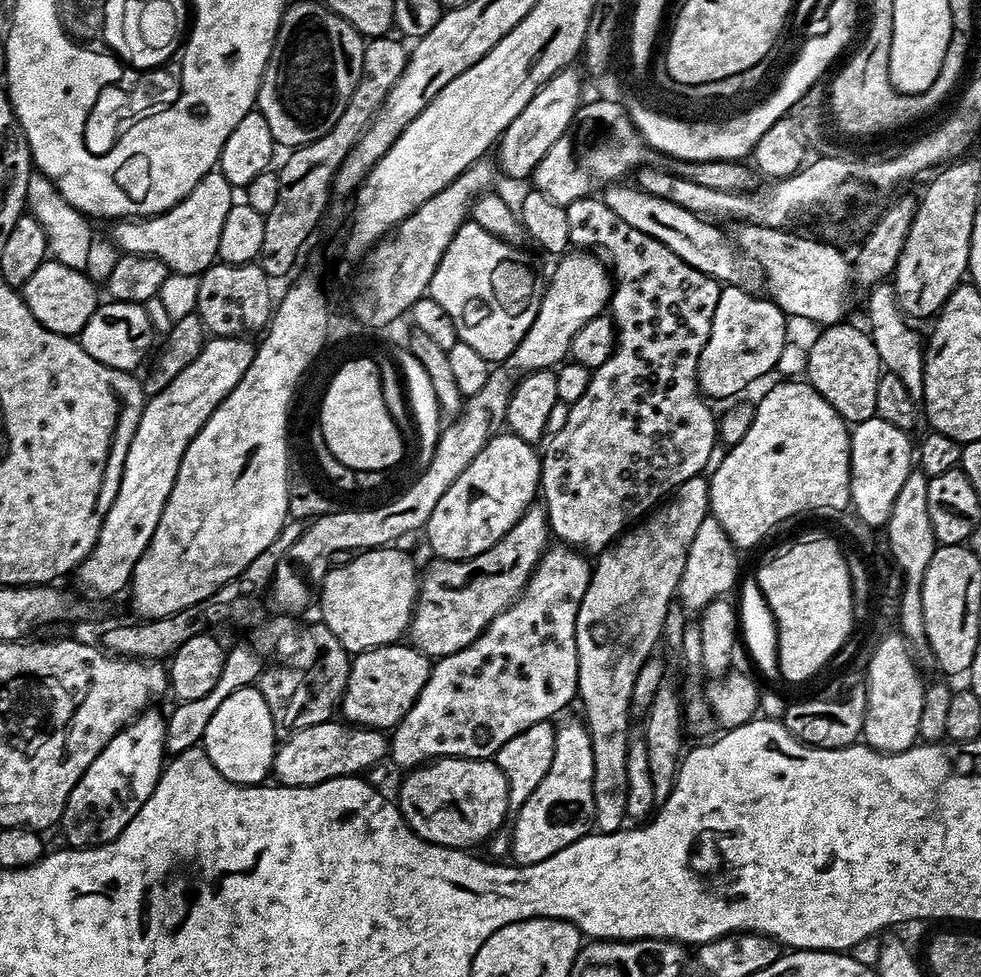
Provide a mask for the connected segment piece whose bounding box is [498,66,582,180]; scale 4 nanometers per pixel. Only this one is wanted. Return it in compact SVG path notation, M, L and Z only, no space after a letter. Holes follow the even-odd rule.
M569 66L563 68L554 78L550 78L526 102L522 114L506 126L506 130L500 135L498 141L498 153L500 152L500 164L498 168L501 173L504 172L512 180L520 180L531 177L532 172L546 158L546 150L566 134L566 130L571 128L572 119L580 109L580 83L582 81L582 72L579 67ZM581 74L581 75L580 75ZM504 171L504 172L503 172Z

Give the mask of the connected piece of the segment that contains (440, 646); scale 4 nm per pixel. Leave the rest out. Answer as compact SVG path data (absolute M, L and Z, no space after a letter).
M536 502L525 510L522 518L497 544L490 546L490 550L469 560L433 559L433 564L425 572L423 569L420 591L416 597L416 609L412 611L410 625L412 647L429 658L439 658L470 646L470 642L477 640L486 630L486 626L490 626L490 622L494 622L494 618L498 618L498 614L502 614L502 610L509 608L520 596L521 590L528 585L528 579L532 577L536 563L543 558L549 547L548 510L543 503Z

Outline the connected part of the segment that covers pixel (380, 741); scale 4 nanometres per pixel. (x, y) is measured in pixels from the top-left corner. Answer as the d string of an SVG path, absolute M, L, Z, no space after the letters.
M333 718L285 735L276 749L272 771L287 788L305 788L339 776L360 776L367 768L386 760L389 752L389 737L381 729L361 728Z

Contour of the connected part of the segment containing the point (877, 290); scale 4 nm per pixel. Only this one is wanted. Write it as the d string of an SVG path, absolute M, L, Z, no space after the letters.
M891 281L876 283L867 291L868 302L868 333L874 342L874 348L878 352L881 365L887 372L893 373L901 378L906 385L906 390L914 398L916 403L924 399L924 342L919 338L917 332L906 323L903 312L897 306L896 291Z

